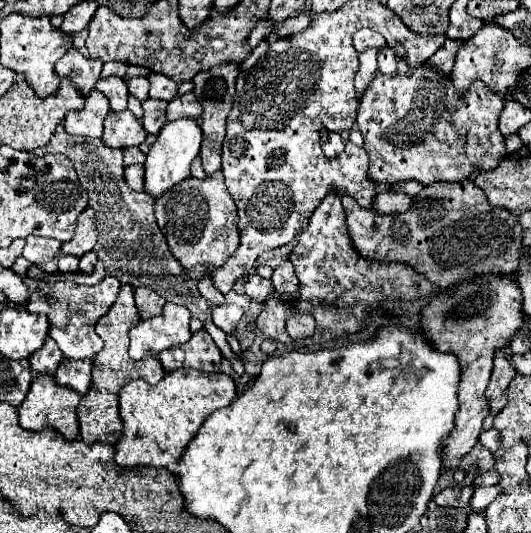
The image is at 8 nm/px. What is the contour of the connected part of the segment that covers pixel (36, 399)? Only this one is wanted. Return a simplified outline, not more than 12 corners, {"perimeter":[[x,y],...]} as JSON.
{"perimeter":[[42,373],[18,407],[28,431],[54,427],[78,437],[82,395]]}

